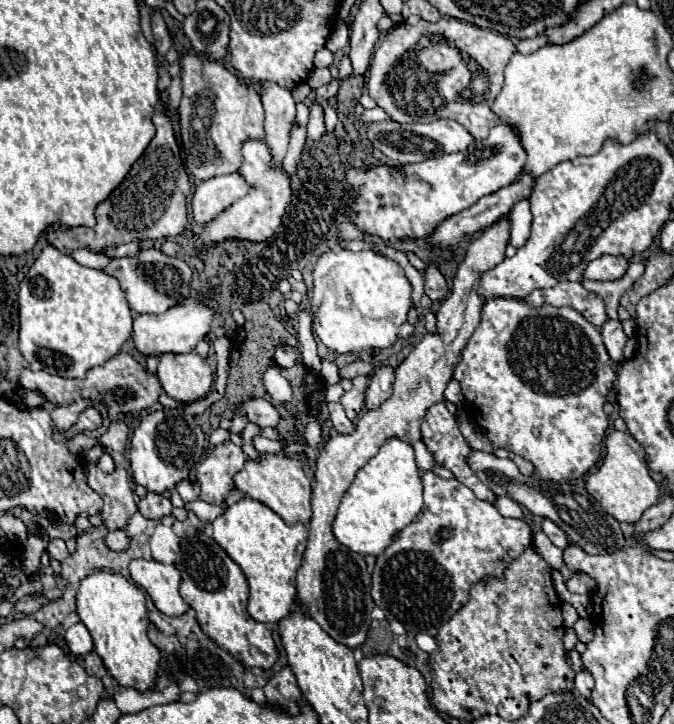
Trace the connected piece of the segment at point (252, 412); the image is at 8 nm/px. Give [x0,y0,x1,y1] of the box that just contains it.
[236,396,280,428]

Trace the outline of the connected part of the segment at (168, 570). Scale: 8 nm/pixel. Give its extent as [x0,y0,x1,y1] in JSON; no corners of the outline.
[130,560,188,616]

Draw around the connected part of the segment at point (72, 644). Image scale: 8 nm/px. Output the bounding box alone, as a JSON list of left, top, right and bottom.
[64,622,92,656]

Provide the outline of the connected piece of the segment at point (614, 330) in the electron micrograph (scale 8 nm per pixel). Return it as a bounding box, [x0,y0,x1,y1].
[600,320,628,364]

